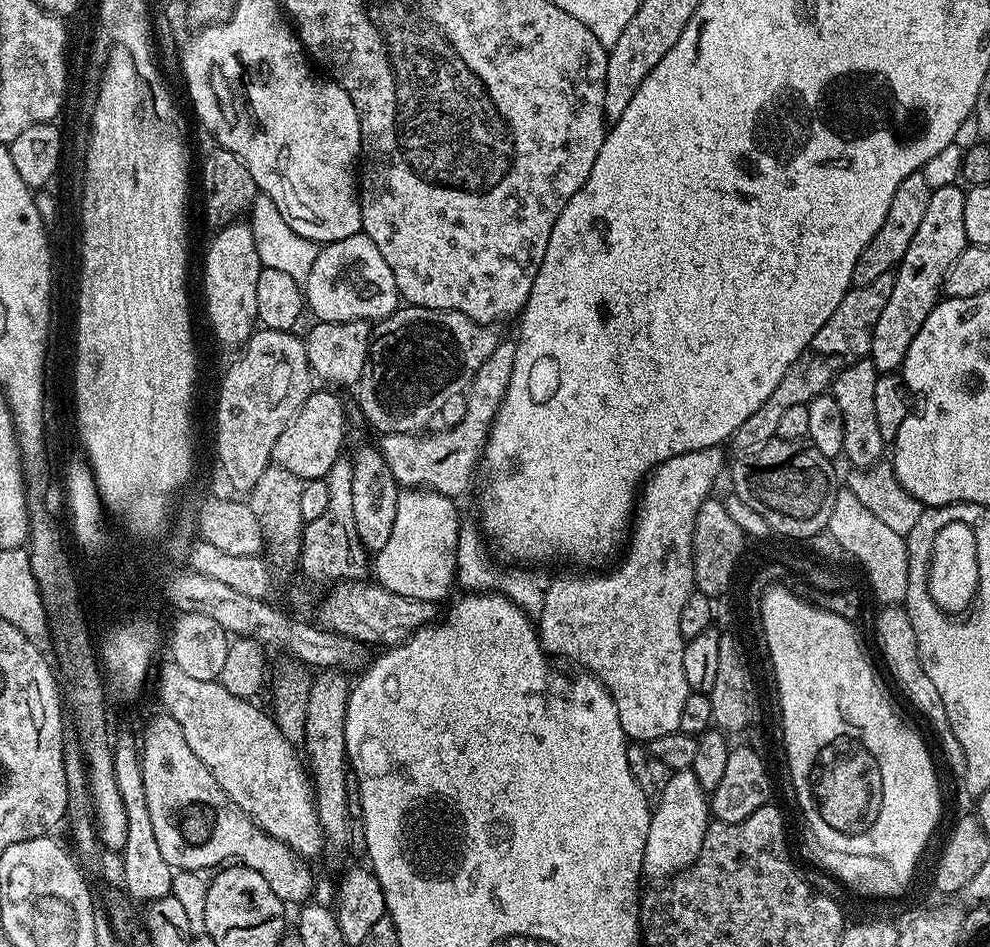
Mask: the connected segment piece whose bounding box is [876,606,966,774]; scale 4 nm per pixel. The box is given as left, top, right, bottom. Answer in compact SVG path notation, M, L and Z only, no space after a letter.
M884 606L879 610L881 612L876 616L876 640L880 643L880 652L884 655L884 664L888 667L889 674L896 679L901 694L928 719L929 726L936 731L936 736L940 739L940 748L944 751L949 766L956 771L956 774L963 773L966 754L962 754L962 746L958 738L954 738L950 718L946 718L946 706L942 706L942 694L938 694L926 670L922 670L922 662L918 658L918 646L914 638L914 626L910 626L907 607Z

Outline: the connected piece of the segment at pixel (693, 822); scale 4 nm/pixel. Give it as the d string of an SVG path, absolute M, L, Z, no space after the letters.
M691 770L673 772L670 782L666 782L666 790L662 790L654 800L650 834L646 834L643 875L647 879L649 876L652 880L668 882L673 876L689 868L702 850L709 823L710 800L702 786L698 786L698 778L694 778Z

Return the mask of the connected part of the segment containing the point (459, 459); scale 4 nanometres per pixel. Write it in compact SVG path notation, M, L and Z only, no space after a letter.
M501 339L494 354L486 358L472 379L472 387L466 393L468 409L464 417L453 428L445 430L441 436L433 434L409 434L393 432L383 437L382 453L390 466L397 484L405 489L428 488L451 498L459 498L472 484L472 475L477 475L482 460L484 444L488 441L488 431L492 420L498 414L506 386L510 386L510 370L514 370L516 341Z

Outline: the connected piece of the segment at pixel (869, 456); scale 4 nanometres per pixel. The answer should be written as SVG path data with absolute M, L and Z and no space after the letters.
M871 359L853 360L837 374L832 383L830 395L838 402L838 410L842 410L843 459L848 459L853 469L874 467L886 456L886 442L878 430L878 418L874 407L874 382L877 378L876 367Z

